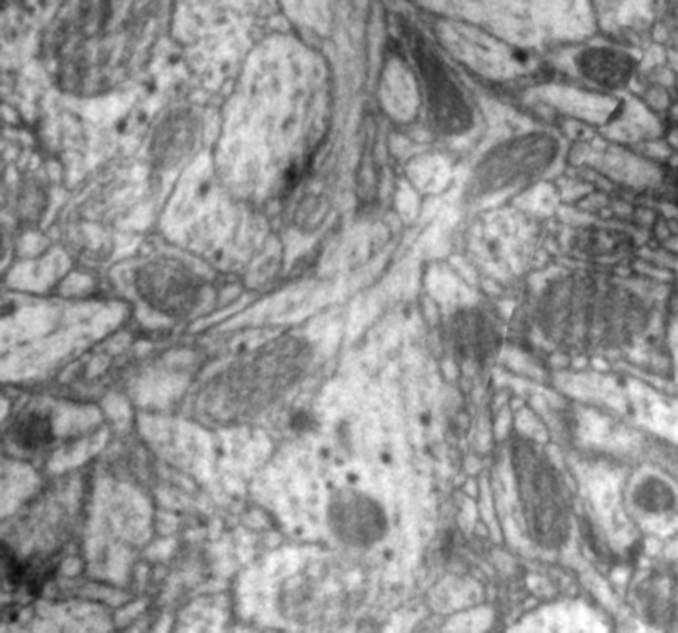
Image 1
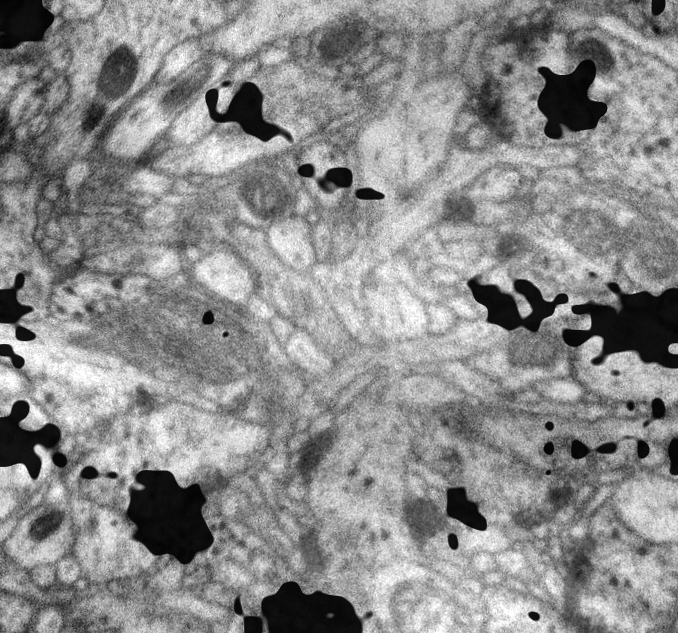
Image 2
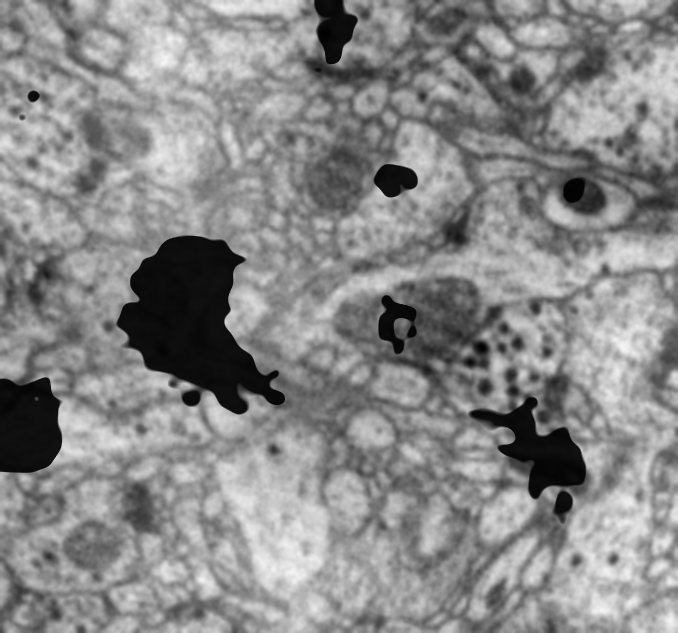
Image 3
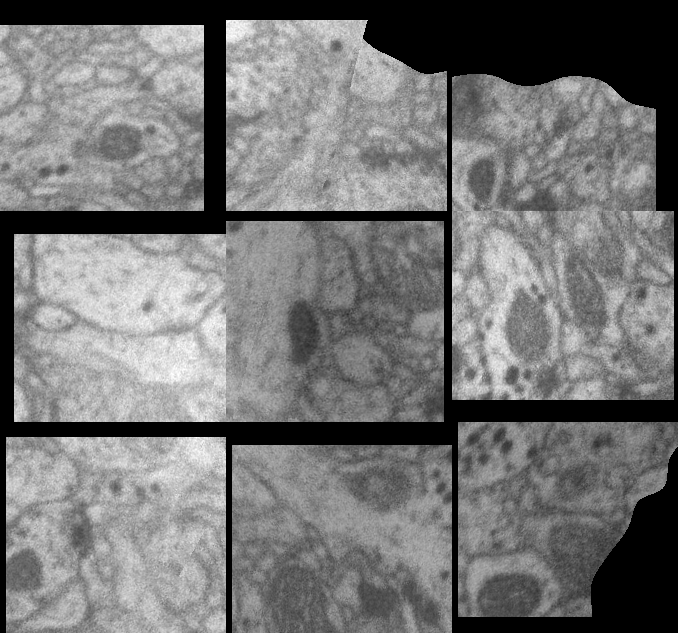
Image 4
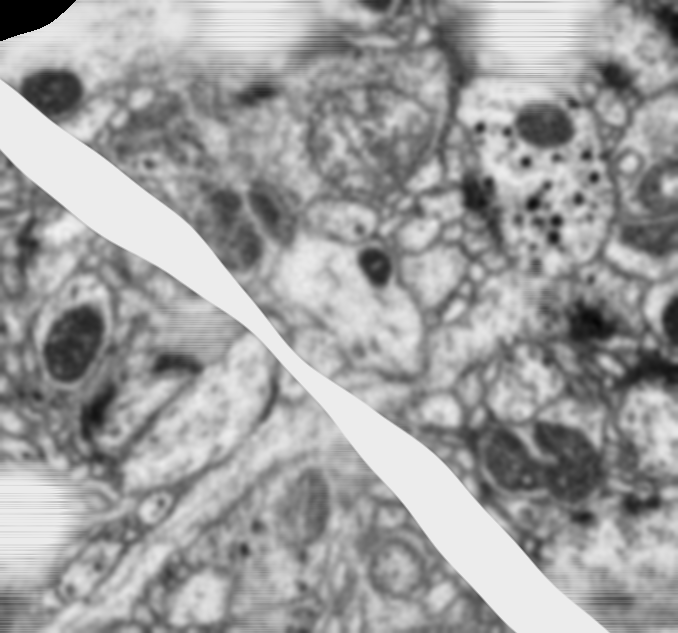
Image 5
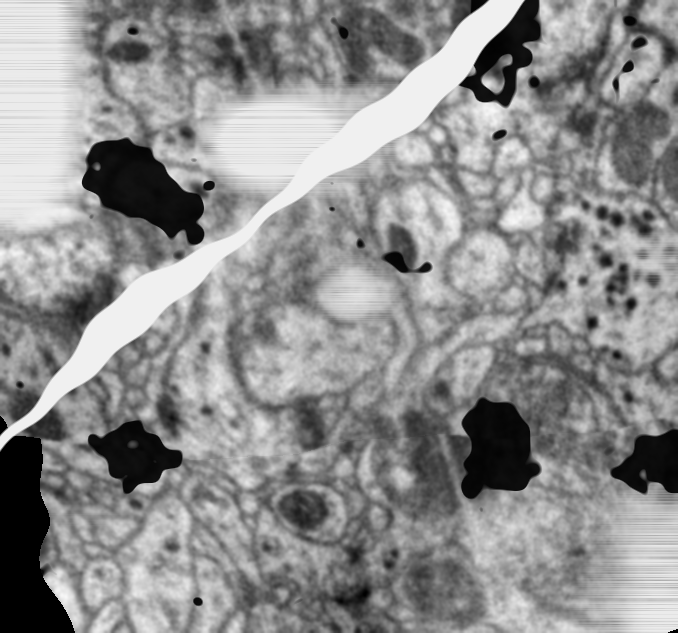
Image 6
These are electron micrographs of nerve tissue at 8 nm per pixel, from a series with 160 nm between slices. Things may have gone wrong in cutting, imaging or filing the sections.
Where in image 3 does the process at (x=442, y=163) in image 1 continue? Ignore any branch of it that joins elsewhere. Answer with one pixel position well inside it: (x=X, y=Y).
(x=368, y=431)

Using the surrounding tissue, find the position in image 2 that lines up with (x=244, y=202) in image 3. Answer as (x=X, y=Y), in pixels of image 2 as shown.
(x=323, y=512)

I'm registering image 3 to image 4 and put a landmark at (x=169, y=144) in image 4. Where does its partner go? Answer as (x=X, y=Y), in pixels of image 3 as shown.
(x=174, y=578)

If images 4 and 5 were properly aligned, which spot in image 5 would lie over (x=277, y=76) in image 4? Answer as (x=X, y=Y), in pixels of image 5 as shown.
(x=144, y=137)

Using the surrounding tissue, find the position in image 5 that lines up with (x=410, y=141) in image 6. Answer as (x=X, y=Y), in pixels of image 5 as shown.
(x=479, y=425)

